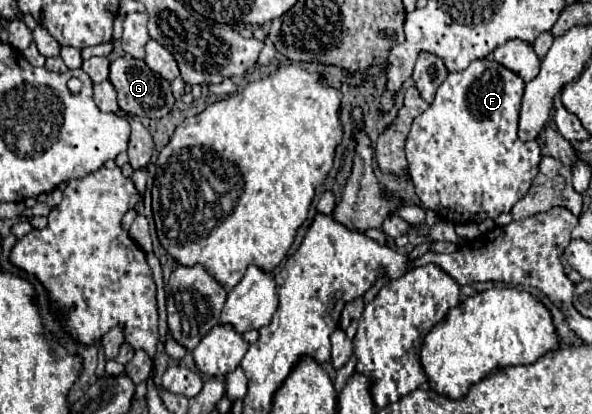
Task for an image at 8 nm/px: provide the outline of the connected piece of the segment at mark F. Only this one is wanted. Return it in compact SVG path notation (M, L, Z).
M489 57L475 59L465 71L449 73L437 89L433 103L415 117L405 143L409 175L423 205L433 209L443 221L453 223L453 213L463 213L463 217L471 215L473 219L497 219L501 213L509 213L529 191L531 181L539 173L541 149L537 141L521 141L517 137L523 87L525 81L497 61Z

